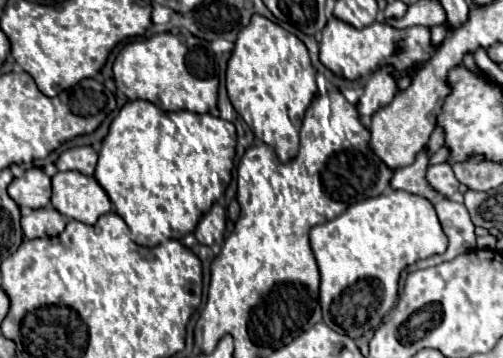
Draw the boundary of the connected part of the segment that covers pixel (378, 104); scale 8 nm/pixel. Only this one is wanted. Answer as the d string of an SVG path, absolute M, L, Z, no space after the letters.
M382 67L372 73L368 79L364 79L362 89L364 93L356 107L360 117L370 117L378 109L386 107L396 95L396 79L392 75L392 67Z

